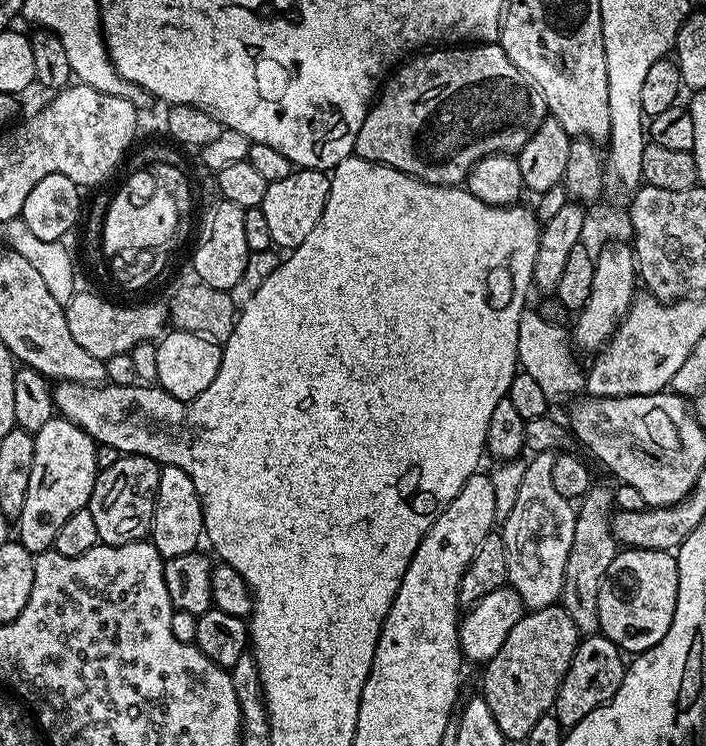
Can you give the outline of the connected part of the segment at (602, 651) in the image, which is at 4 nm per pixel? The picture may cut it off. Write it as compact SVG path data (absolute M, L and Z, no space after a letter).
M588 634L577 643L576 653L564 675L564 681L556 695L554 715L560 725L567 729L573 728L590 710L598 710L622 686L624 669L626 667L625 653L621 652L618 645L609 636L603 634Z

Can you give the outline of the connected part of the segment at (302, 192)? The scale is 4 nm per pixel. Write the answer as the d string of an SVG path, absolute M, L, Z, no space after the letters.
M318 168L294 170L286 178L269 184L266 198L262 198L259 208L262 214L266 214L266 226L270 229L270 238L277 249L291 250L306 242L310 230L318 226L318 218L322 218L331 185L329 173Z

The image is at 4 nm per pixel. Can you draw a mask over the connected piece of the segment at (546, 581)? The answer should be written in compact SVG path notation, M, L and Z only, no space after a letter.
M538 452L531 457L532 461L524 464L522 486L518 486L518 498L514 498L514 510L502 521L502 535L506 546L506 570L508 571L507 587L515 590L525 609L553 607L562 594L562 582L566 578L566 558L570 558L570 545L574 543L574 522L576 508L573 501L562 498L554 490L551 473L554 471L556 452Z

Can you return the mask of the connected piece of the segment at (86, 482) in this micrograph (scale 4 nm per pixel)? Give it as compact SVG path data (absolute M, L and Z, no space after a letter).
M53 418L35 434L34 458L30 470L30 486L26 486L26 503L22 514L14 521L18 543L33 554L49 551L58 530L70 519L70 514L88 507L90 494L96 485L96 441L74 422Z

